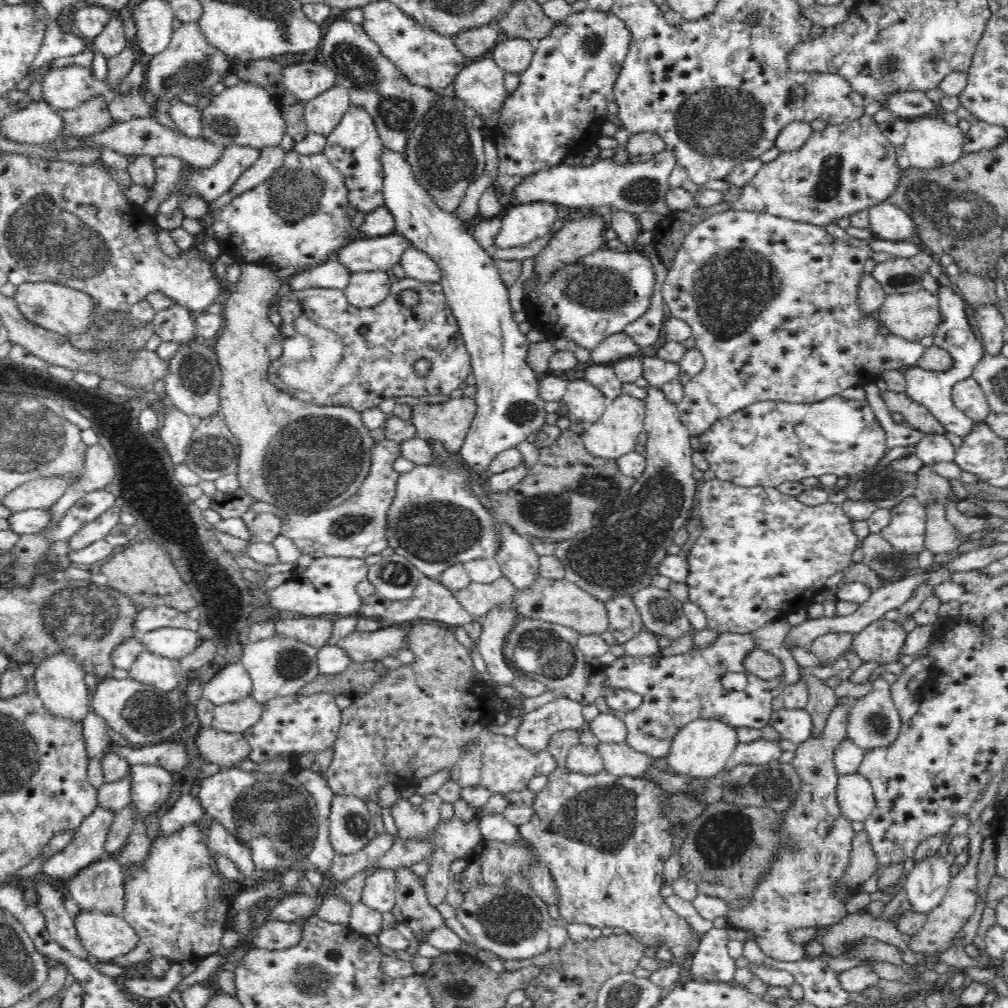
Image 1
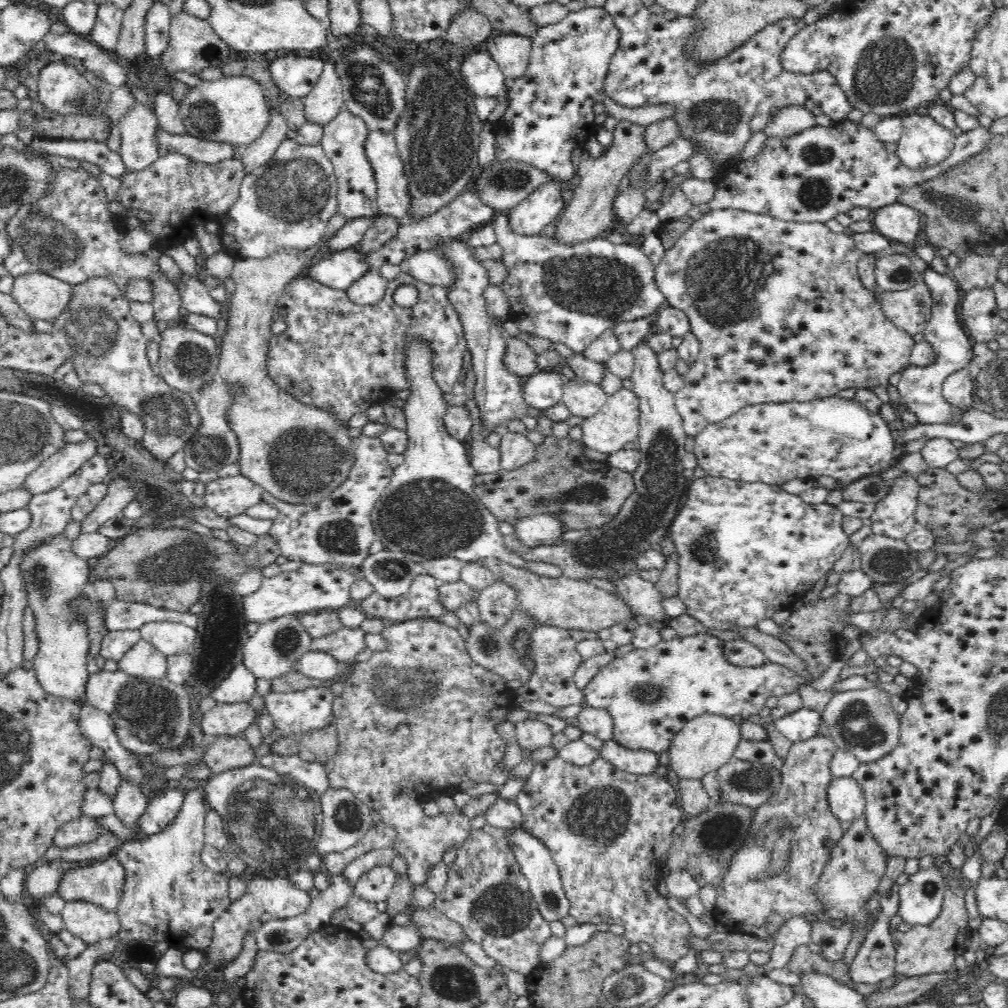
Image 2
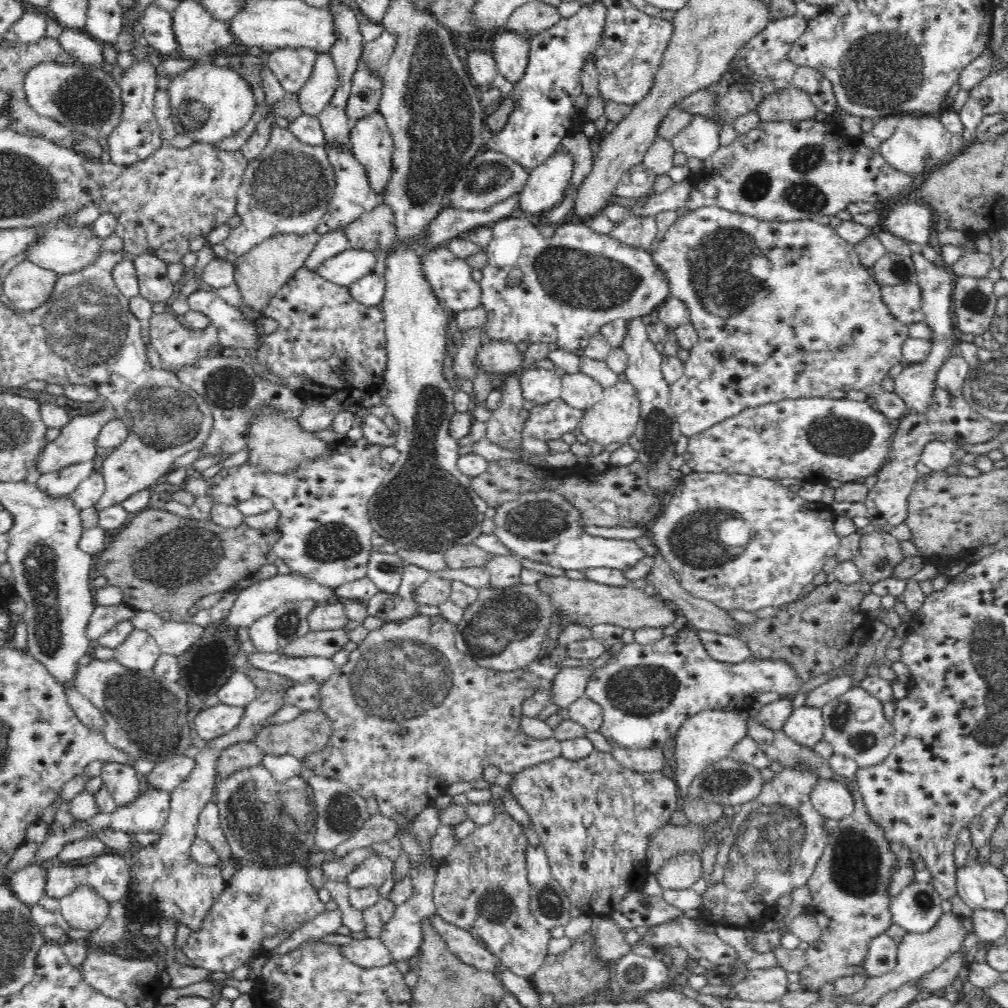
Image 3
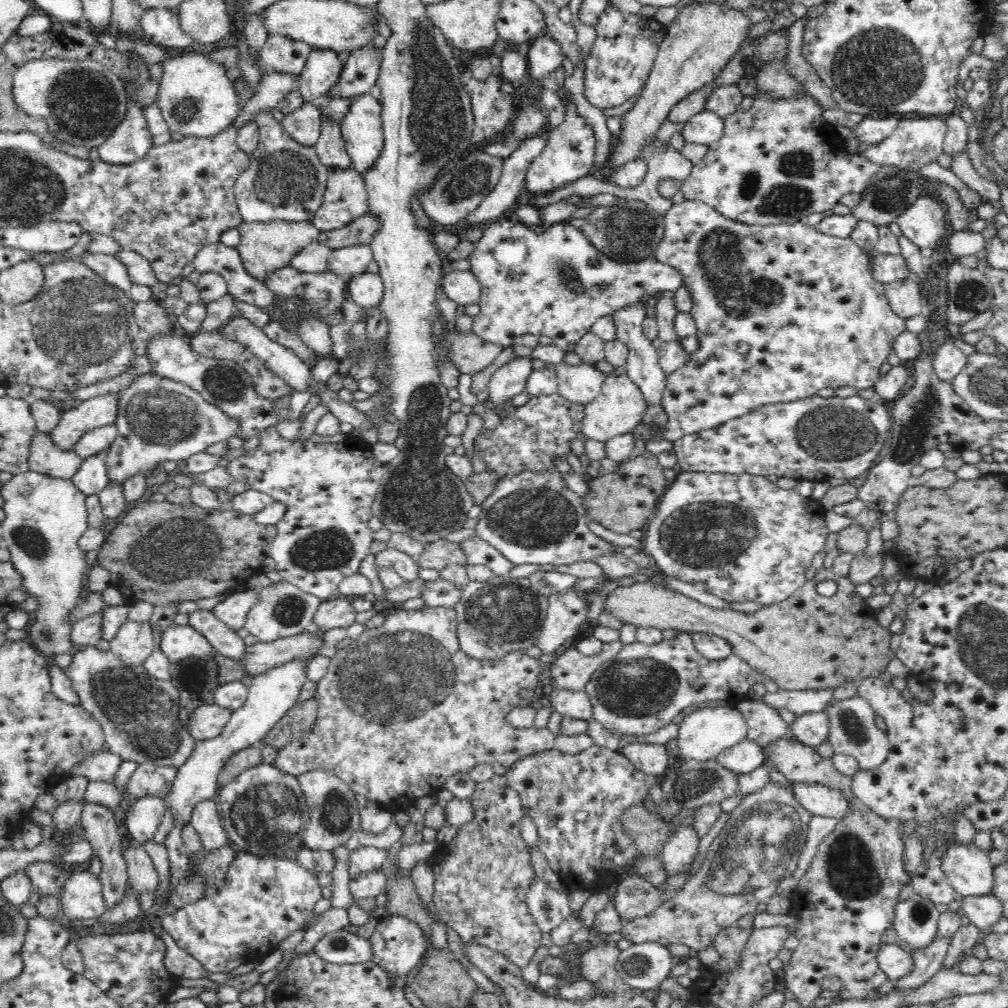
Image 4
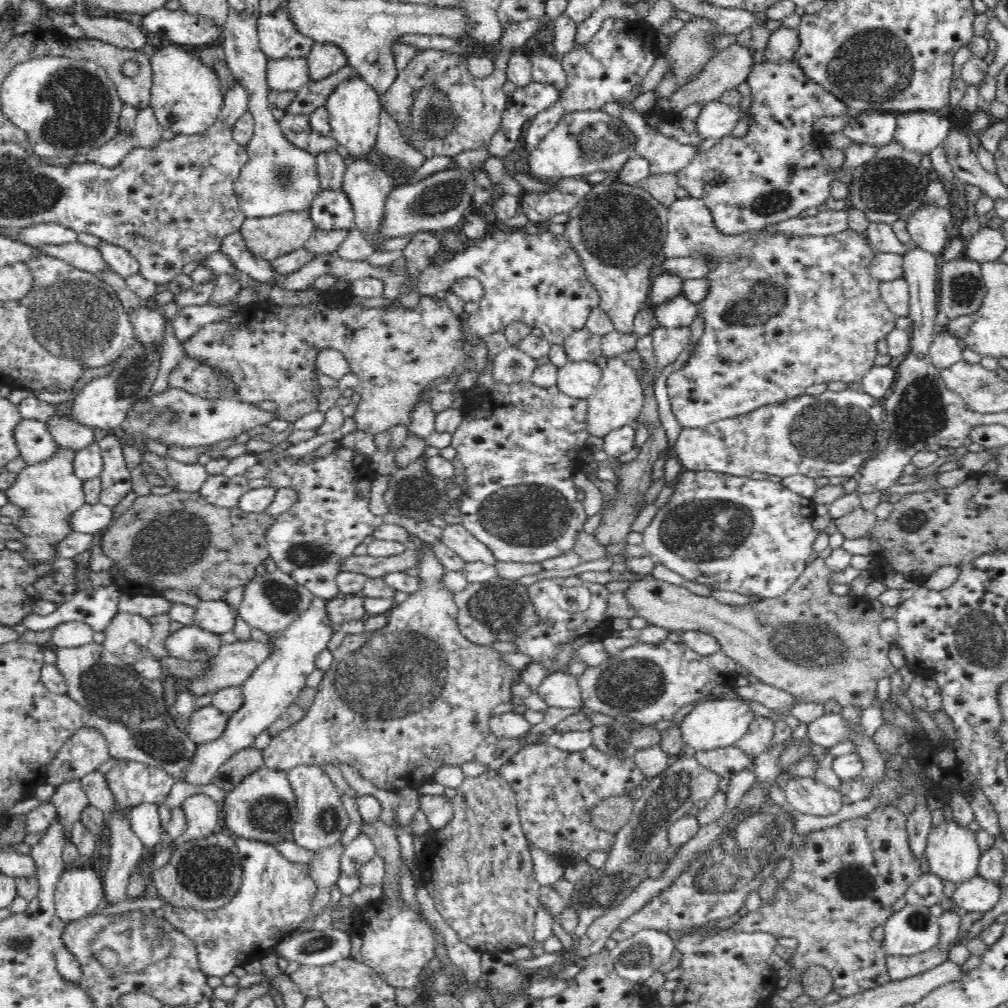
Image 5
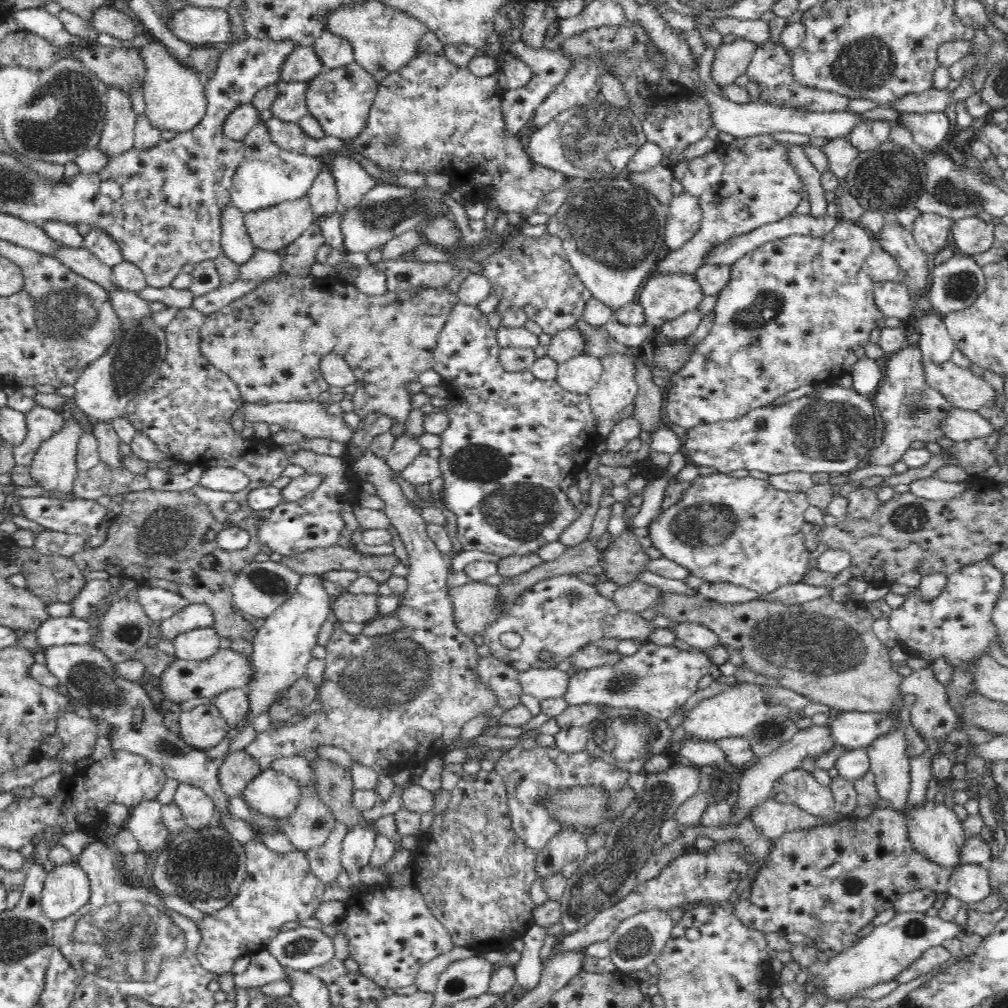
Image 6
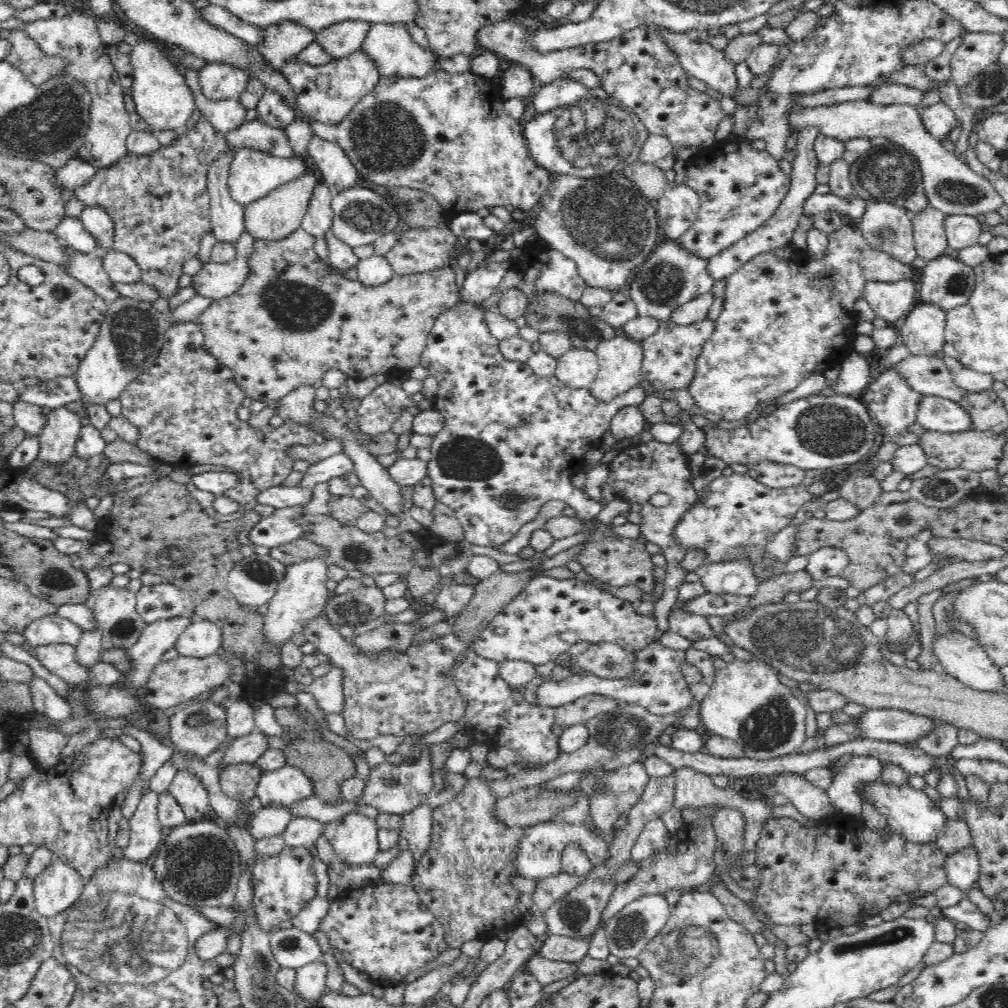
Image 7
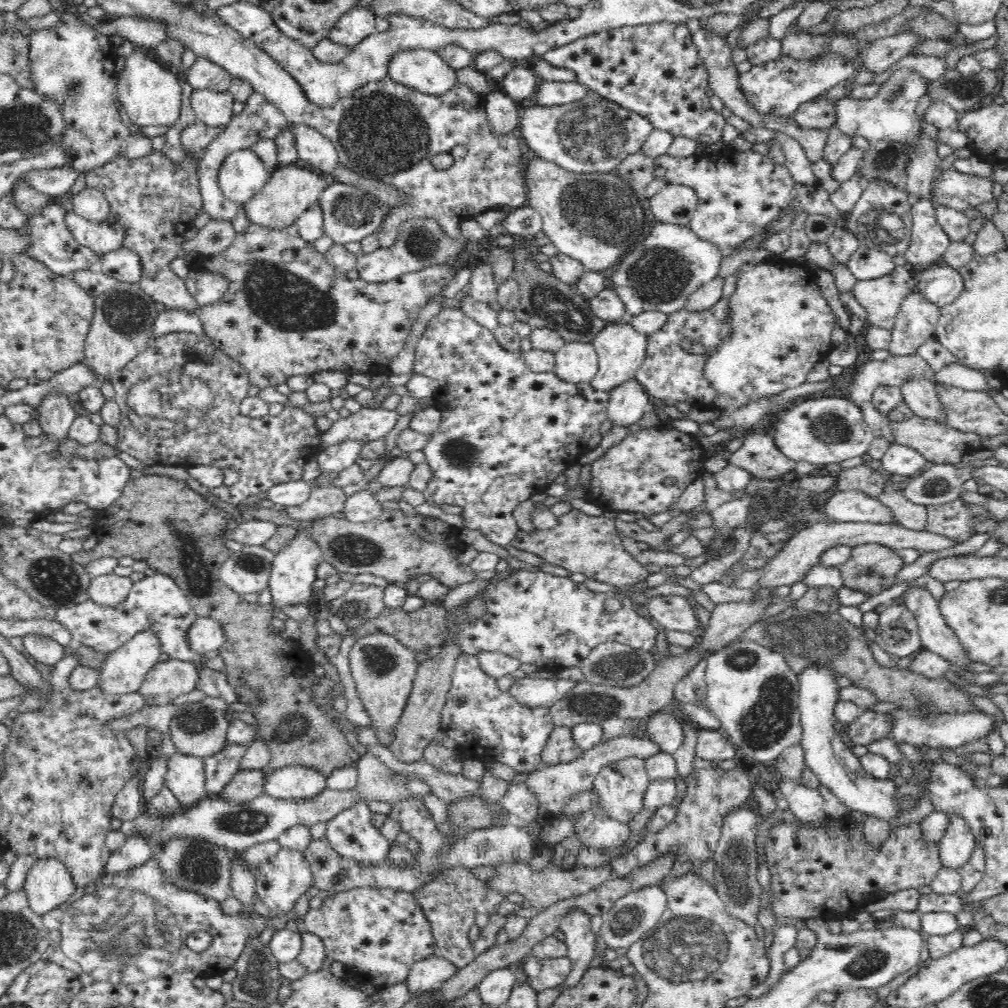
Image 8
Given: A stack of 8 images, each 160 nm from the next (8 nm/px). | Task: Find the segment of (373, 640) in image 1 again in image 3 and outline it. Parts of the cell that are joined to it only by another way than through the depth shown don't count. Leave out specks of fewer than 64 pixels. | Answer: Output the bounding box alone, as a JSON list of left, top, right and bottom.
[279,627,350,659]

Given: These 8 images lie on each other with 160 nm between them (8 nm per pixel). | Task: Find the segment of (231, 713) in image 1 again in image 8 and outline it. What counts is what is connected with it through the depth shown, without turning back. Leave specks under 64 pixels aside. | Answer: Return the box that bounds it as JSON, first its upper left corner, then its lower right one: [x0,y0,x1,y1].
[170,696,227,758]

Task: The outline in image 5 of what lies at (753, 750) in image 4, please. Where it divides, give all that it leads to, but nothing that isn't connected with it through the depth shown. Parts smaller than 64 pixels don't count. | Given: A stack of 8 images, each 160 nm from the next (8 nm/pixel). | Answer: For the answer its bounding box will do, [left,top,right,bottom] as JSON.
[688,745,754,778]

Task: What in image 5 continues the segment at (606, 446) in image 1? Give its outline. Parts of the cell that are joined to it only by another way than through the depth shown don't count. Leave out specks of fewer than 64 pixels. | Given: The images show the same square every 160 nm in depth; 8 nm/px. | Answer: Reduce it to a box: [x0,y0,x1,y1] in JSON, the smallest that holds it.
[587,358,644,438]

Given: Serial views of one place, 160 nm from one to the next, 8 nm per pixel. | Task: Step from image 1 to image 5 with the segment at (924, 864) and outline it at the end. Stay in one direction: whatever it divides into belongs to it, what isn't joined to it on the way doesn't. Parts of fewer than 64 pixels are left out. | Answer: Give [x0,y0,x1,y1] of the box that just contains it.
[881,903,940,956]

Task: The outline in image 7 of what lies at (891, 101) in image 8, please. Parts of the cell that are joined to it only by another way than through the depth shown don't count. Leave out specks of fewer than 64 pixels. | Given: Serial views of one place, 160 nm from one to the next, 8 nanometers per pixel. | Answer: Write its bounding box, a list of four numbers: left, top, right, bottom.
[788,100,1004,216]

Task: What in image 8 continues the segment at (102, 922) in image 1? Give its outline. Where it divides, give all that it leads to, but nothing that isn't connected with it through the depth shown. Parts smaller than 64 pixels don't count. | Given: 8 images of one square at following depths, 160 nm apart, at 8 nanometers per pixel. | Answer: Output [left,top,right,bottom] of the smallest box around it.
[23,857,76,915]

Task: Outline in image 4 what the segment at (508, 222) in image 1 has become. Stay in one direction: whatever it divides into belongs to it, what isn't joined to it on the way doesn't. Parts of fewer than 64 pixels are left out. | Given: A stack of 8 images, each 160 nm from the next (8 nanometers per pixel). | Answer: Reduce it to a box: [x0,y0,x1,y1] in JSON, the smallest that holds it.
[525,88,596,196]

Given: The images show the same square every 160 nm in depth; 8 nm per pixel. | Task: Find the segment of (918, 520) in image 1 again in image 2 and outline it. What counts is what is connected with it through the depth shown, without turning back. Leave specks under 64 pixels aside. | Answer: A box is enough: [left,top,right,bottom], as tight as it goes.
[872,472,920,540]

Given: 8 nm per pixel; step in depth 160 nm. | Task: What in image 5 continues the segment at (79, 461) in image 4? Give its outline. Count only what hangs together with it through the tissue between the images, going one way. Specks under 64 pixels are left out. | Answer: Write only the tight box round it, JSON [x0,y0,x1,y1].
[14,418,61,465]

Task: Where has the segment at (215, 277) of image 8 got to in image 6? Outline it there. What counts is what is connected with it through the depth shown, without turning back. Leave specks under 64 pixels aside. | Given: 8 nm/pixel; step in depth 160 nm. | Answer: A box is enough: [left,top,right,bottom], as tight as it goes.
[238,248,285,280]

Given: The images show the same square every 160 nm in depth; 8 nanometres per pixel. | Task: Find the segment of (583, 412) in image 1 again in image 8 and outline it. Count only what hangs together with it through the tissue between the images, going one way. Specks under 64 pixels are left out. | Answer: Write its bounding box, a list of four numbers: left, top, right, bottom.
[555,342,599,384]

